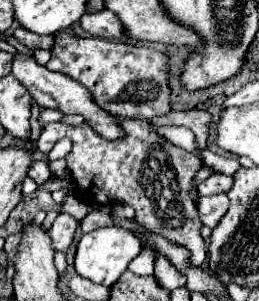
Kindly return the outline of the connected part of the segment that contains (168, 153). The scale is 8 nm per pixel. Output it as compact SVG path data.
M170 111L168 115L156 117L152 121L140 119L118 119L126 129L124 141L106 141L94 133L88 125L62 125L48 123L36 143L36 149L48 153L54 143L62 137L72 139L72 151L66 155L68 169L80 191L88 193L96 185L96 199L100 205L108 203L128 203L136 209L136 221L150 233L162 235L166 241L182 245L192 251L190 265L200 267L206 259L204 239L200 235L200 219L196 205L190 199L190 185L196 171L202 167L202 159L194 153L174 147L156 133L160 125L186 125L194 131L200 149L206 149L208 125L212 121L206 111Z

